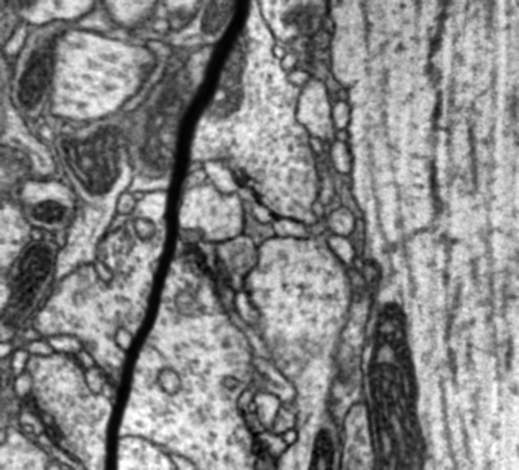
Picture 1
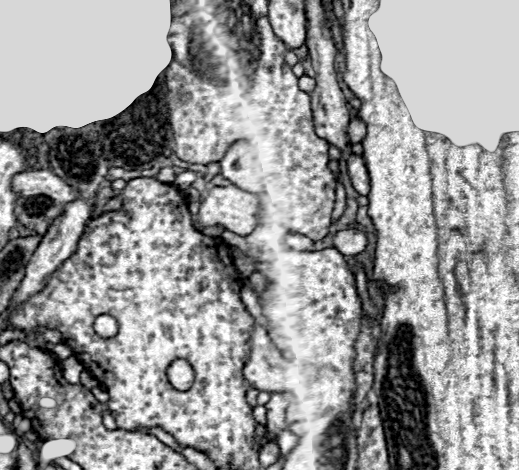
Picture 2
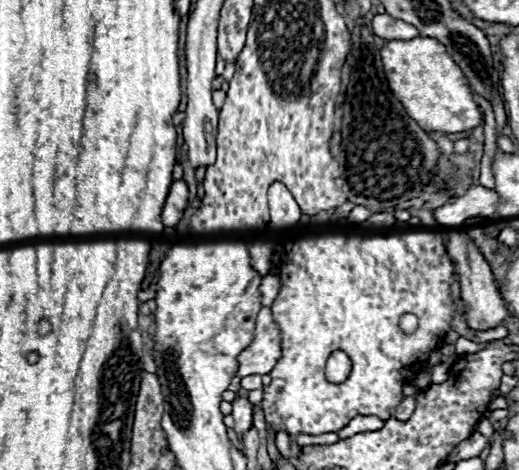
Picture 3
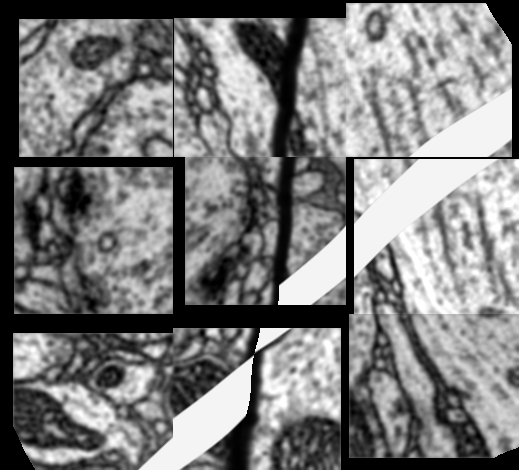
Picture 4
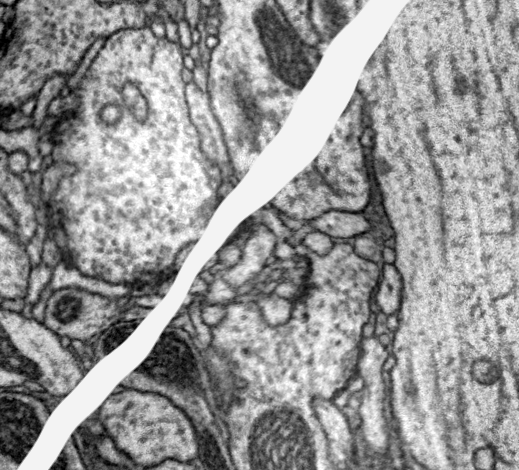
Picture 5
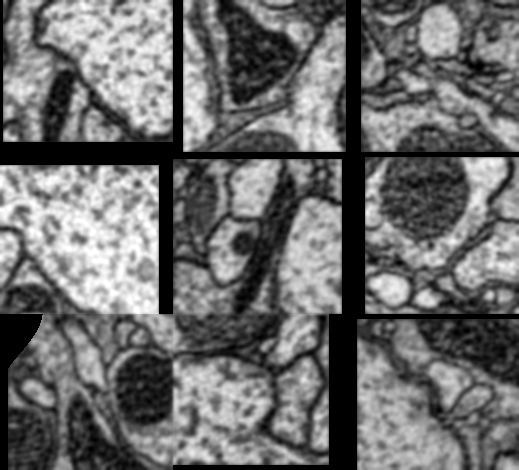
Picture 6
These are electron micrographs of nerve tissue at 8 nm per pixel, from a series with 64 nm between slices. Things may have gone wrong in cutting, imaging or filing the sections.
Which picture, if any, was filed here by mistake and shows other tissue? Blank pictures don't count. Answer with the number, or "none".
6

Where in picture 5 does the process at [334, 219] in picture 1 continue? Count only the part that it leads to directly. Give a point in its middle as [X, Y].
[336, 224]

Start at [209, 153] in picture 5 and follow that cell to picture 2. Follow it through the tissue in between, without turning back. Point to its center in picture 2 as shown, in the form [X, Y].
[263, 372]

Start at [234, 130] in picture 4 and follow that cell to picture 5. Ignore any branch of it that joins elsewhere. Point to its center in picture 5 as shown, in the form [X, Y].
[265, 94]

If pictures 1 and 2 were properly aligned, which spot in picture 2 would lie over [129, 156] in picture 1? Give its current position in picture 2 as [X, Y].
[110, 146]

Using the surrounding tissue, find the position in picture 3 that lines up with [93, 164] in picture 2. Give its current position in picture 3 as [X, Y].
[430, 189]

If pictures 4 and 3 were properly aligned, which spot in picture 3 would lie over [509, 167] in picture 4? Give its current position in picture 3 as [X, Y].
[13, 191]

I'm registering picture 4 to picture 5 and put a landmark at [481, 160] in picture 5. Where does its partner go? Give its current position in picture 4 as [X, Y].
[398, 86]

